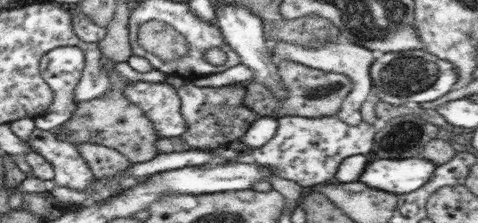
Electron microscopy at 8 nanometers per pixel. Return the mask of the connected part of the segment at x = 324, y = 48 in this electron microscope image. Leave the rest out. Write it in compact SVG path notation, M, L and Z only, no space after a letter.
M340 35L338 38L326 40L326 42L318 44L318 46L300 46L298 44L276 39L274 50L270 50L270 53L274 63L279 63L282 60L290 60L326 72L346 74L346 76L352 80L352 91L350 91L345 98L337 117L351 127L355 127L363 121L361 108L363 103L369 100L368 93L370 93L370 89L372 89L373 86L370 68L378 55L374 50L352 44L344 36Z

